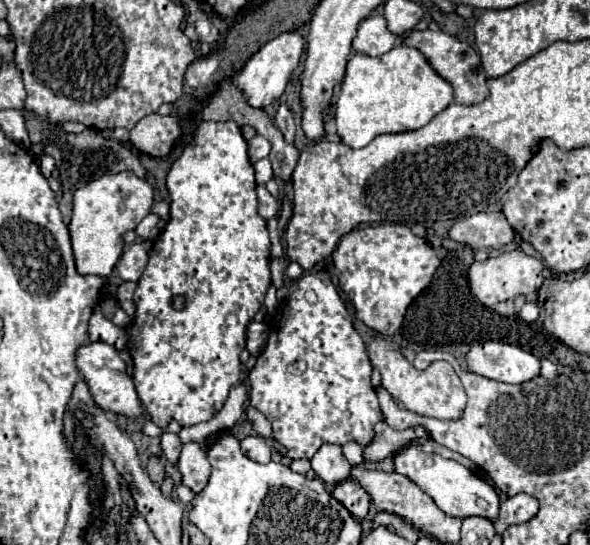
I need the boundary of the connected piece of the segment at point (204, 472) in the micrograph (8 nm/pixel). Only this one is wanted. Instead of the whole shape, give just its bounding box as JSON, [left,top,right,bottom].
[178,442,210,492]

